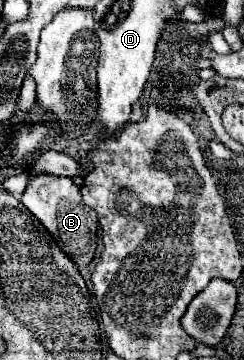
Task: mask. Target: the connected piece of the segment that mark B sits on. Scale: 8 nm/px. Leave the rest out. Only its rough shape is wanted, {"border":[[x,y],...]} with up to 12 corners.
{"border":[[30,175],[22,203],[80,271],[98,217],[66,177]]}

